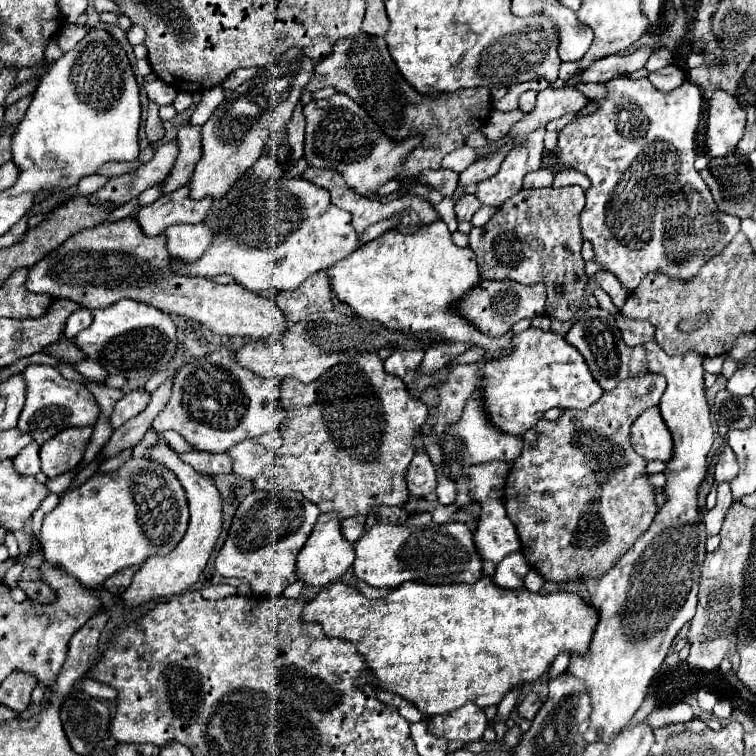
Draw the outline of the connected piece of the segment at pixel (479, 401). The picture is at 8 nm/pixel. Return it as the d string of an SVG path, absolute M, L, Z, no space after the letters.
M474 391L472 397L464 405L464 413L460 421L448 425L444 431L444 455L448 457L448 467L450 467L450 479L456 483L456 507L462 509L470 503L474 503L468 487L468 477L464 475L464 467L478 465L478 463L492 463L492 461L504 461L508 465L514 465L516 459L522 453L522 437L512 437L498 427L492 425L488 413L486 413L486 403L482 397L482 391Z

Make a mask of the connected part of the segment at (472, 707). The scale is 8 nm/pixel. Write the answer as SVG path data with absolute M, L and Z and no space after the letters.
M466 703L464 707L450 711L448 715L434 715L426 717L428 731L436 737L444 737L446 741L460 741L460 743L470 743L470 741L480 741L486 727L488 719L476 703Z

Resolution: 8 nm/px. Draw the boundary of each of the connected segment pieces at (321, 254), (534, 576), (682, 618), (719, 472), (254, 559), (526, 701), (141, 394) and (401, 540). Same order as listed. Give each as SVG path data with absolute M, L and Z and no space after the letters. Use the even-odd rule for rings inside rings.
M284 177L270 181L250 179L240 191L226 197L226 213L218 213L220 229L214 243L196 263L172 259L176 273L216 277L232 275L246 289L276 289L290 291L302 285L310 275L328 269L348 257L356 247L378 239L394 229L398 219L384 219L370 225L364 233L356 233L350 215L330 201L330 193L302 177ZM230 211L230 215L228 215Z
M531 569L524 578L525 588L534 593L539 592L544 582L543 577L533 569Z
M656 339L644 343L646 359L648 359L648 371L660 373L666 377L668 387L660 399L660 413L664 423L668 425L672 437L674 437L674 459L666 463L666 505L660 507L652 527L632 545L632 549L600 579L584 579L590 599L588 603L600 611L600 621L596 625L588 655L572 655L570 665L566 669L568 675L576 677L580 683L584 683L586 693L590 697L592 713L590 713L590 727L584 733L586 743L596 741L612 741L636 715L640 709L648 687L658 673L670 643L674 641L676 633L682 629L686 621L690 621L696 613L698 603L698 577L700 567L706 555L706 531L698 515L698 503L696 503L696 491L706 475L706 457L714 443L714 429L710 421L710 409L708 401L704 397L704 367L702 357L696 351L688 351L688 357L684 355L668 355L664 349L656 343Z
M724 445L718 453L718 461L714 467L714 481L722 483L722 481L732 481L738 475L738 459L734 455L734 451Z
M254 491L248 495L232 521L228 539L216 555L216 571L222 577L242 577L256 595L280 595L296 577L296 557L320 515L316 503L310 503L298 491Z
M528 693L524 699L522 699L522 703L518 705L518 715L520 717L524 717L524 719L534 719L534 715L538 713L538 709L540 709L540 697L536 695L536 693Z
M142 387L140 389L134 389L134 391L128 391L114 407L112 415L110 415L110 425L116 429L120 427L122 423L126 423L128 419L136 417L140 411L146 409L148 405L148 399L150 399L150 393L144 391Z
M464 523L430 527L376 525L356 541L354 551L354 575L372 587L394 589L404 581L428 585L476 583L482 577L482 561L472 541L472 533Z

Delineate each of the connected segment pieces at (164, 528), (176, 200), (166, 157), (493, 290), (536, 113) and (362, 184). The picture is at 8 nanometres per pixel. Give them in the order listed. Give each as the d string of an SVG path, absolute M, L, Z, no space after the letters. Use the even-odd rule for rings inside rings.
M128 459L118 471L110 475L94 475L78 489L68 491L44 517L40 545L48 565L76 577L86 587L98 587L124 567L140 565L146 557L152 555L168 555L184 537L186 527L188 503L178 479L170 471L164 471L164 467L158 463L146 459Z
M188 185L178 187L176 191L162 195L148 207L142 207L136 215L142 231L150 237L164 233L170 225L180 223L200 223L212 207L212 197L192 199Z
M176 139L172 141L164 141L154 157L140 165L136 171L120 175L120 177L112 177L102 189L98 189L90 201L92 203L104 203L104 201L114 201L116 205L128 203L130 199L136 199L142 191L146 191L152 185L162 183L168 173L172 171L172 165L178 157L178 143Z
M480 281L480 287L476 287L476 291L472 291L472 295L468 295L468 301L464 301L464 307L460 307L460 311L464 311L464 315L468 315L468 319L472 319L472 323L476 323L476 327L480 327L480 331L484 331L490 337L502 337L504 333L508 333L518 321L522 319L534 319L544 315L546 311L546 289L542 283L536 285L518 285L514 281Z
M548 87L548 89L540 91L538 99L536 99L536 109L526 113L526 117L522 121L512 125L510 143L512 145L524 143L526 137L536 127L542 127L542 125L550 123L552 119L562 117L564 113L580 111L580 109L586 107L586 103L588 103L588 97L582 91L574 89L574 87L560 87L560 89Z
M336 93L322 101L312 99L308 105L304 105L304 117L304 159L308 165L340 171L348 179L348 187L366 197L376 193L382 183L394 179L396 167L404 161L404 155L408 155L408 151L420 143L420 137L412 137L404 143L392 143L386 135L382 135L380 127L376 127L366 111L346 93Z

